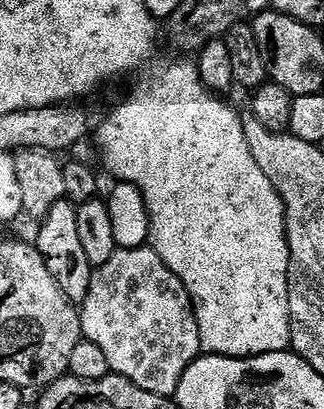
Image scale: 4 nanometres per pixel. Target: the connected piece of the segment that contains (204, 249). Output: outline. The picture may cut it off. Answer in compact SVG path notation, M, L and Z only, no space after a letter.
M182 59L170 65L159 77L138 85L130 93L130 98L123 105L118 105L107 117L99 120L96 128L98 149L102 152L102 161L115 182L132 183L144 195L148 203L150 216L149 248L164 259L164 263L184 283L188 295L194 300L196 319L200 327L202 353L216 357L259 357L265 353L285 353L290 349L290 292L288 291L288 271L290 270L290 248L286 238L286 205L280 199L276 187L260 171L252 151L248 151L248 139L244 137L242 117L236 110L230 109L226 99L219 99L207 89L200 79L197 64L190 59Z

